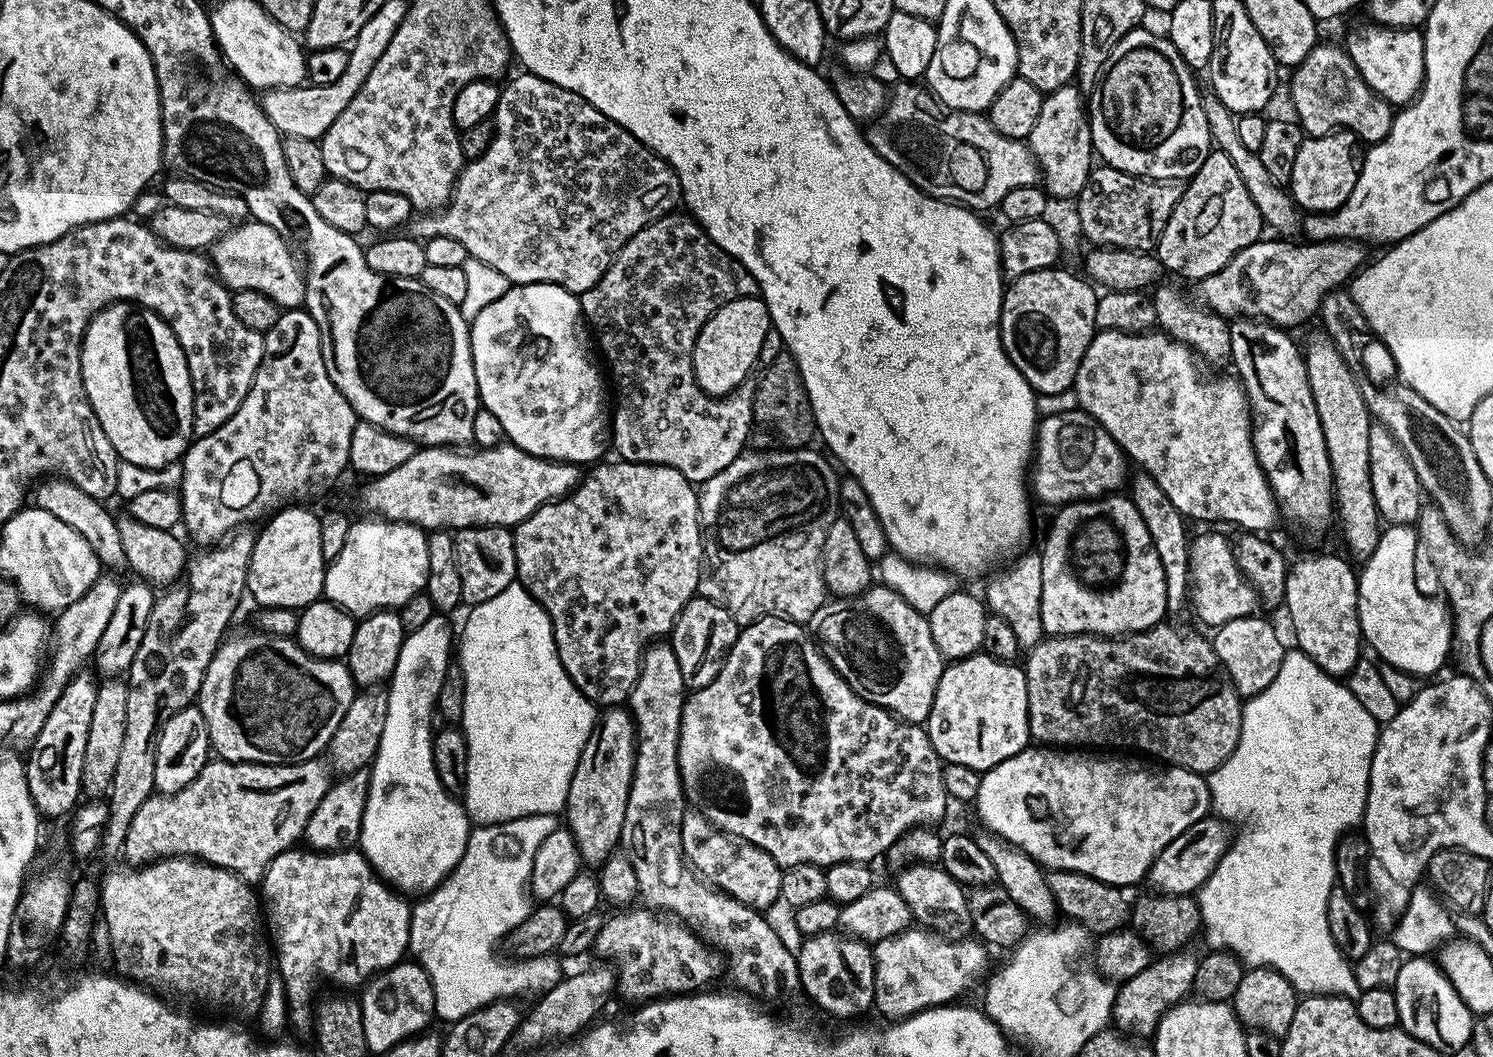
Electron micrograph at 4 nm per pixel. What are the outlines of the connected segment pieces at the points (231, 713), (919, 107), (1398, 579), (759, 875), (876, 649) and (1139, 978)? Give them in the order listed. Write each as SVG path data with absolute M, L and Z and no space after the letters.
M259 630L251 631L244 632L241 636L229 635L217 648L204 675L198 697L198 707L206 718L208 743L211 751L219 759L230 760L234 764L297 764L303 760L317 759L327 749L330 738L334 738L334 730L338 730L338 722L342 722L346 710L350 710L350 702L355 698L358 691L358 685L353 682L347 663L343 659L323 660L317 656L312 656L306 650L302 650L295 639L287 636L270 636L268 633Z
M900 82L883 112L867 125L868 145L927 196L951 200L973 210L995 209L1018 186L1038 180L1032 149L1023 140L998 134L979 112L955 112L941 104L927 87Z
M1388 524L1381 531L1374 554L1363 561L1358 572L1356 609L1363 643L1367 647L1369 644L1388 668L1396 668L1413 678L1432 678L1452 651L1452 617L1443 599L1431 600L1420 593L1416 585L1416 548L1418 552L1415 527Z
M685 811L682 822L682 850L689 864L703 879L707 880L713 888L720 889L721 892L732 896L738 902L757 910L768 910L772 903L780 900L782 869L778 866L778 862L774 862L774 858L770 858L766 850L753 844L747 844L745 840L737 840L735 836L730 836L722 829L714 827L701 812Z
M883 586L867 588L857 596L829 599L820 607L819 615L844 616L833 622L829 628L820 628L814 632L818 647L824 657L834 666L834 670L866 702L884 708L893 716L909 724L923 725L927 721L936 687L942 671L942 657L934 638L930 638L930 626L925 613L914 610L906 598L896 596L894 590Z
M1188 951L1170 952L1153 959L1142 974L1134 974L1134 978L1123 981L1117 987L1112 1007L1115 1027L1132 1038L1148 1038L1155 1033L1160 1019L1193 991L1192 983L1194 974L1198 974L1200 956Z

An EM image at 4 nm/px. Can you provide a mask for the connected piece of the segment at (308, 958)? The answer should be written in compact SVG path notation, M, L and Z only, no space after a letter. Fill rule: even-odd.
M293 846L286 852L279 852L270 862L270 866L264 872L262 887L264 887L264 896L262 892L262 916L266 921L266 932L270 937L271 947L274 949L274 968L286 990L288 1019L293 1029L295 1027L308 1029L313 1027L314 1004L312 1008L312 999L316 996L316 983L318 983L319 980L329 980L330 983L337 984L337 986L340 987L337 989L340 990L356 990L367 984L368 981L378 975L379 972L385 972L386 969L393 968L395 964L401 963L409 951L408 939L410 938L410 922L412 921L413 905L411 903L407 904L407 902L404 901L407 899L405 899L401 893L397 892L391 884L384 883L384 881L377 876L376 871L370 866L370 862L364 856L364 853L359 850L314 852L305 850L300 846Z

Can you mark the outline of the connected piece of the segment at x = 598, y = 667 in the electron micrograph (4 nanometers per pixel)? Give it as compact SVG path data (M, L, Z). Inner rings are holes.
M617 459L616 464L600 462L583 477L580 483L568 495L560 500L544 504L530 518L515 525L514 554L516 555L516 580L526 589L544 609L552 623L554 642L558 658L566 674L583 696L597 706L620 706L632 694L632 688L640 673L640 662L644 659L644 649L649 644L667 637L672 631L678 614L686 602L697 595L700 587L700 570L704 559L704 541L700 527L700 501L697 489L678 470L661 464L632 464L629 460Z

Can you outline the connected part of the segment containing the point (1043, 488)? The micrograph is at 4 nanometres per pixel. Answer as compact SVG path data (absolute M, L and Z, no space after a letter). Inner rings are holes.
M1075 411L1056 412L1039 421L1030 465L1030 492L1044 504L1063 506L1075 500L1116 494L1129 479L1129 461L1112 435L1090 413Z

